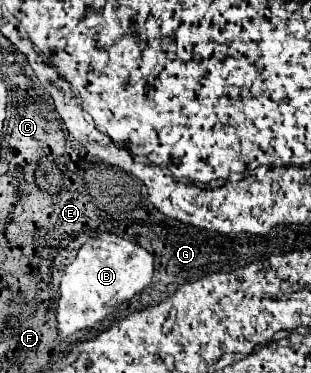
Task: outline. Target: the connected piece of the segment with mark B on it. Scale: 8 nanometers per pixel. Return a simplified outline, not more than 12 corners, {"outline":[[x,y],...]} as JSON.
{"outline":[[102,232],[68,266],[60,336],[104,320],[152,280],[154,256]]}

